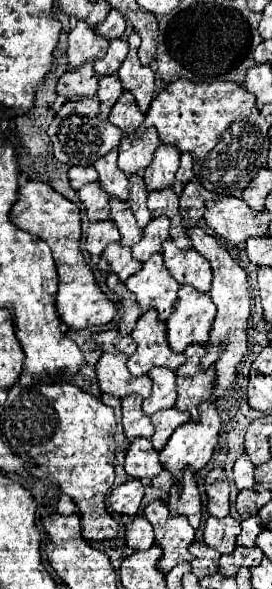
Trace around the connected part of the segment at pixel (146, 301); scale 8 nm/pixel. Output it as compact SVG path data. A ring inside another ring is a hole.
M161 253L151 255L139 273L131 275L125 281L127 289L135 293L141 311L155 307L159 311L159 319L165 321L171 315L173 303L177 299L179 283L171 277L169 269L163 265Z

